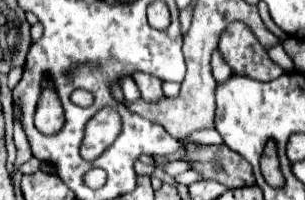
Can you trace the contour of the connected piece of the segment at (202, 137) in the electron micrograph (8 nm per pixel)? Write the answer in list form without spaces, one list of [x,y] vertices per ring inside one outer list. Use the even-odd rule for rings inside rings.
[[[205,129],[205,130],[193,132],[186,138],[179,140],[179,142],[183,147],[193,142],[198,142],[202,144],[220,145],[223,143],[223,139],[221,135],[219,135],[219,133],[216,131],[216,129]]]

